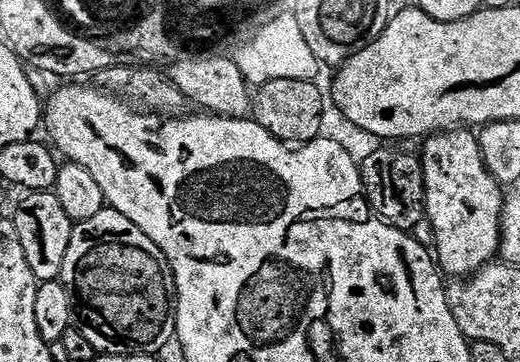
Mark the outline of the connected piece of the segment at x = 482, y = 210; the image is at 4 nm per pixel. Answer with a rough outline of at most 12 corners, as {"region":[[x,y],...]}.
{"region":[[466,129],[420,154],[446,277],[499,254],[504,191]]}

